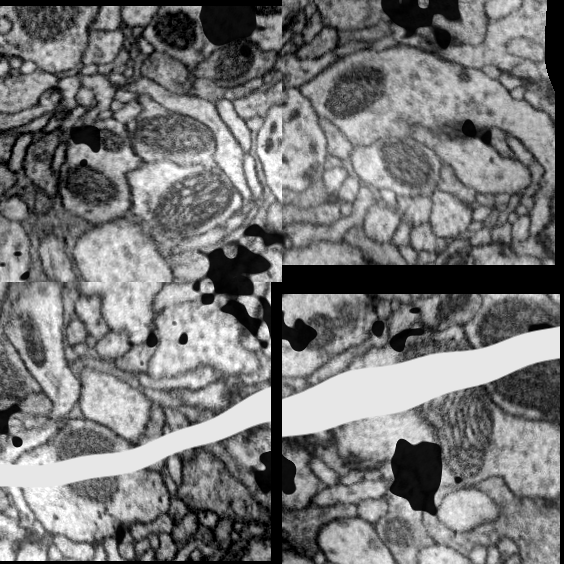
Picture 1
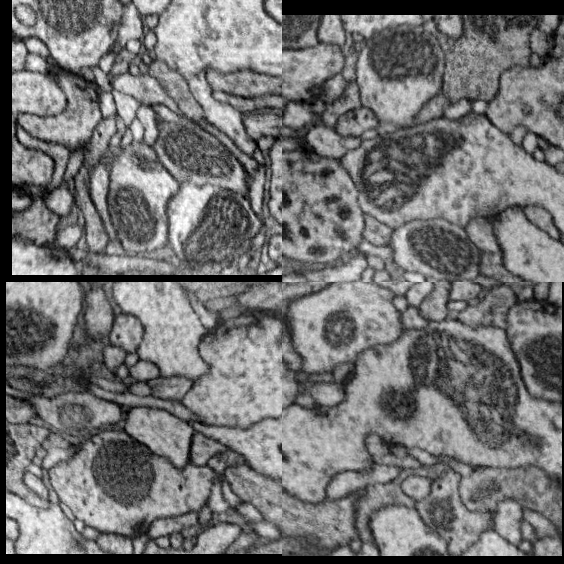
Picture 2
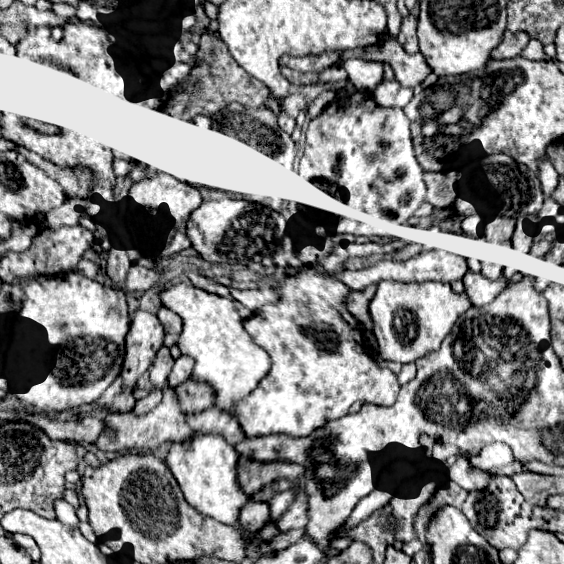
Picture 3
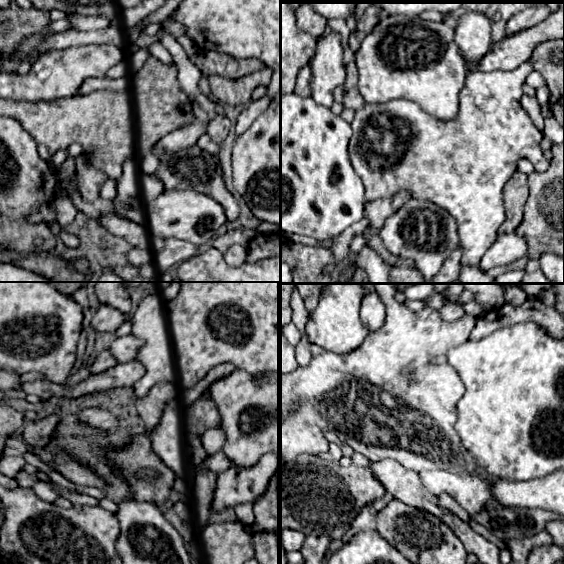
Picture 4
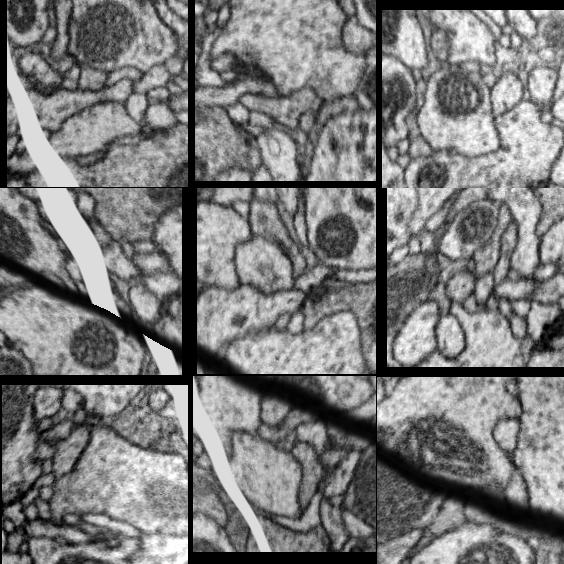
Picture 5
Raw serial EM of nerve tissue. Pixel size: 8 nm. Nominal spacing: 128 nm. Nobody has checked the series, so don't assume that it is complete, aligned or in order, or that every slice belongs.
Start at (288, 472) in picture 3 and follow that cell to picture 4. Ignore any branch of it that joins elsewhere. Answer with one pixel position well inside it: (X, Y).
(200, 417)

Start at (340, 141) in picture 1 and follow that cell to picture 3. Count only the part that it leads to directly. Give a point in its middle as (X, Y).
(441, 185)

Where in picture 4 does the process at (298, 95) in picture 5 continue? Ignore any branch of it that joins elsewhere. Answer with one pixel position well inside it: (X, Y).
(236, 92)

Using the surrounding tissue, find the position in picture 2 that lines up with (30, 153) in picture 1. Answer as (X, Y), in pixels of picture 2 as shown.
(74, 175)

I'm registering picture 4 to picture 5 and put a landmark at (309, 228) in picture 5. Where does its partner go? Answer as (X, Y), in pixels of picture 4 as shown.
(244, 175)

